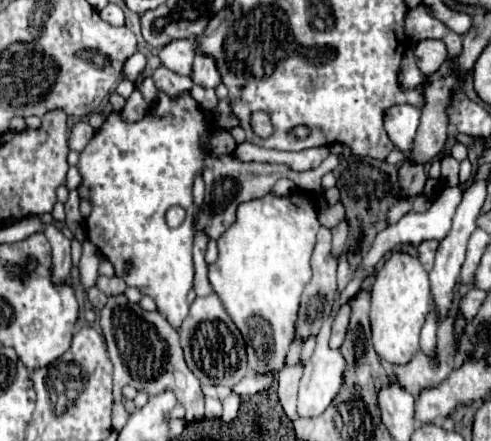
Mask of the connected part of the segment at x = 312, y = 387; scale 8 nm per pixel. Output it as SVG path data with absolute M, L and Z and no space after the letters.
M324 325L318 333L318 343L304 367L298 389L298 415L300 417L318 417L336 397L342 385L342 373L346 361L340 351L328 347L330 327Z

